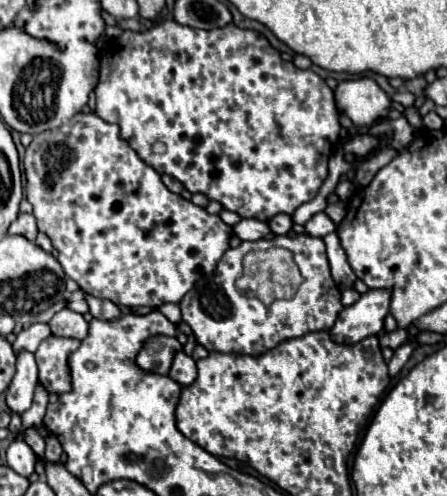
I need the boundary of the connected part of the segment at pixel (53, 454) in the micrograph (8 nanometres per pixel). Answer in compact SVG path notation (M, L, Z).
M47 435L45 437L45 459L47 461L59 461L59 457L61 457L61 453L63 453L63 449L61 449L61 445L59 445L59 441L57 441L57 437L55 435Z

